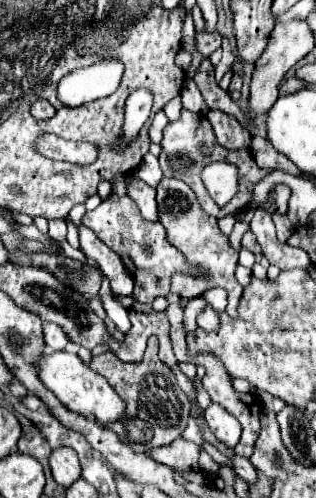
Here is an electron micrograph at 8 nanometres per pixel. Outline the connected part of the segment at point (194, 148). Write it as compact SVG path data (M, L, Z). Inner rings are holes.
M181 111L181 117L173 123L169 123L165 129L163 129L163 139L161 139L161 155L159 155L159 163L161 163L161 171L165 177L177 177L181 181L185 181L197 195L199 199L199 205L203 207L205 213L221 219L225 215L233 215L235 211L241 211L245 205L251 203L251 197L241 197L241 201L231 201L227 211L223 211L221 207L217 207L217 203L209 197L203 181L201 181L201 171L213 163L213 161L225 161L225 163L235 163L237 169L241 171L241 175L247 179L247 181L253 181L253 187L267 175L267 171L259 169L257 163L253 161L253 155L247 151L247 149L241 149L241 151L229 151L229 149L223 149L217 139L215 139L215 133L213 133L213 127L209 123L209 119L203 115L203 113L191 113L191 111ZM237 203L233 209L231 205Z

